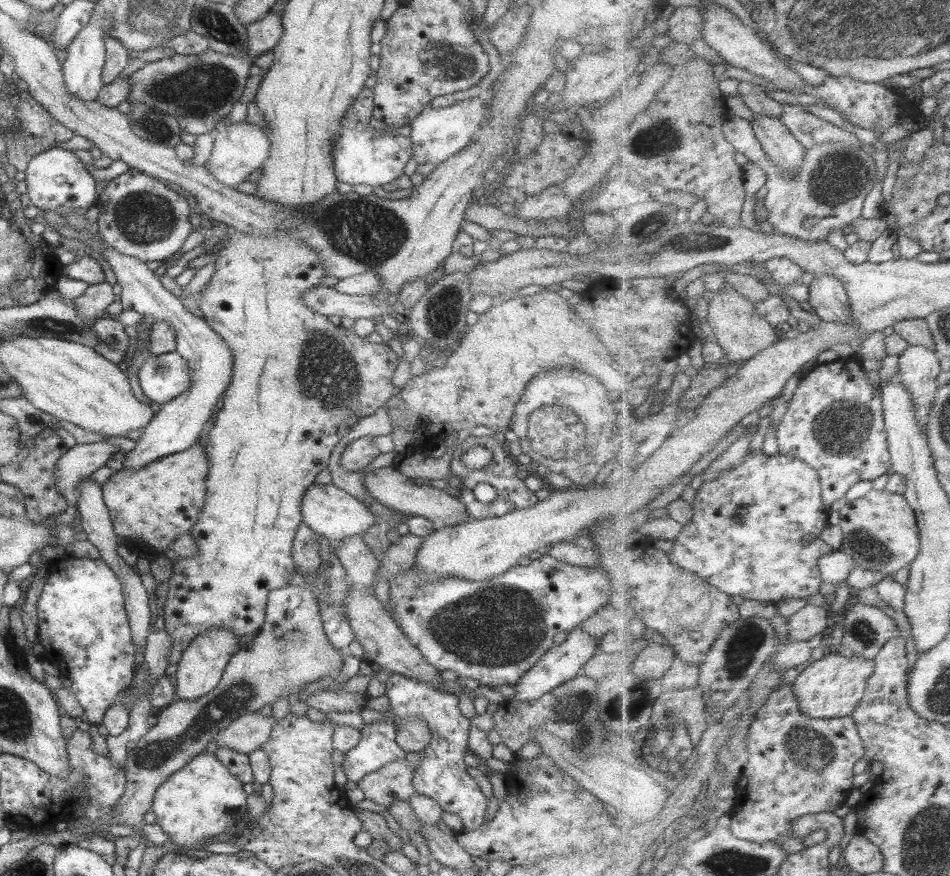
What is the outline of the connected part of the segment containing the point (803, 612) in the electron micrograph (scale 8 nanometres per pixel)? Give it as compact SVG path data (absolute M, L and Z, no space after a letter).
M805 605L788 618L787 638L793 641L811 640L813 636L827 630L832 614L833 610L825 605Z

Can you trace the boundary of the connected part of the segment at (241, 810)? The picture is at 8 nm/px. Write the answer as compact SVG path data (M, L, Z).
M203 750L189 759L180 769L170 774L155 790L152 796L151 810L155 813L155 824L169 835L169 843L181 847L199 846L213 842L220 832L227 832L230 826L245 822L249 808L246 806L246 794L242 782L237 780L222 765L213 753Z

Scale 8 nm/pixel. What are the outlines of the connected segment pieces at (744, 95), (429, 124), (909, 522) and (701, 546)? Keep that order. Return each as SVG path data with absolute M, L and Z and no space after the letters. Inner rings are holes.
M741 81L738 88L740 98L753 114L771 116L781 120L783 105L769 96L762 85L752 84L750 81Z
M487 95L469 97L445 108L425 108L418 116L415 116L408 125L411 129L408 137L412 144L411 157L416 160L417 164L427 162L439 165L440 162L458 153L467 145L473 135L480 130L480 121L486 115L486 97Z
M885 489L871 490L864 498L848 501L839 512L839 526L844 534L840 550L853 555L857 566L893 577L901 568L910 566L920 554L917 514L902 495L887 492Z
M748 452L744 457L744 461L739 466L727 469L716 480L705 482L700 486L691 503L693 508L695 508L695 516L691 520L691 525L684 526L683 532L673 542L673 547L668 552L668 555L675 564L691 572L696 572L701 578L711 583L713 587L717 587L719 591L725 592L731 595L731 597L739 596L744 600L756 600L762 603L773 604L774 606L778 602L783 602L785 599L807 599L809 596L819 594L819 586L821 586L821 581L823 580L820 571L820 558L831 554L835 550L832 545L821 538L821 534L823 534L827 524L829 524L829 511L824 504L823 498L821 498L821 492L820 476L817 474L817 469L813 469L812 466L806 464L800 458L785 456L780 452L772 456L767 456L767 454L763 453ZM807 534L813 534L816 537L816 542L812 546L805 547L803 540L805 540Z

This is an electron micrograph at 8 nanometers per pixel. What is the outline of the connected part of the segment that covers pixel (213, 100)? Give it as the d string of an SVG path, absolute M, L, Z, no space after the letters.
M273 12L245 26L245 46L241 57L219 55L207 50L197 56L174 54L153 62L127 76L130 91L126 102L143 104L151 110L171 116L179 128L189 134L209 134L219 120L223 120L238 102L248 79L249 67L257 56L271 51L281 37L281 16Z

